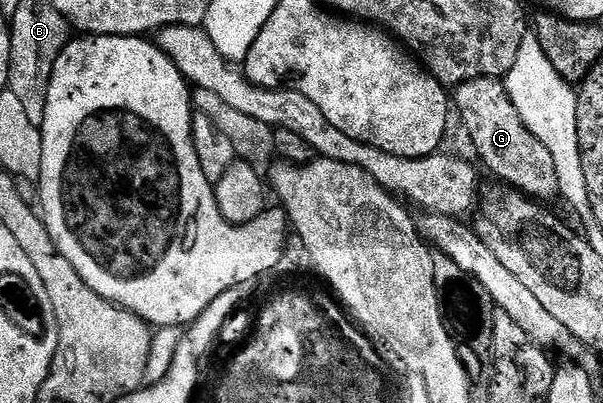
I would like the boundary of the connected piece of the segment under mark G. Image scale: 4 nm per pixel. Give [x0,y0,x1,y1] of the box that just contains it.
[451,79,559,201]

